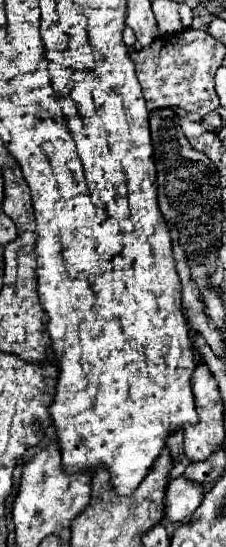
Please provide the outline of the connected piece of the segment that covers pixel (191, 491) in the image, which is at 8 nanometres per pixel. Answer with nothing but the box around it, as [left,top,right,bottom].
[164,476,202,524]

